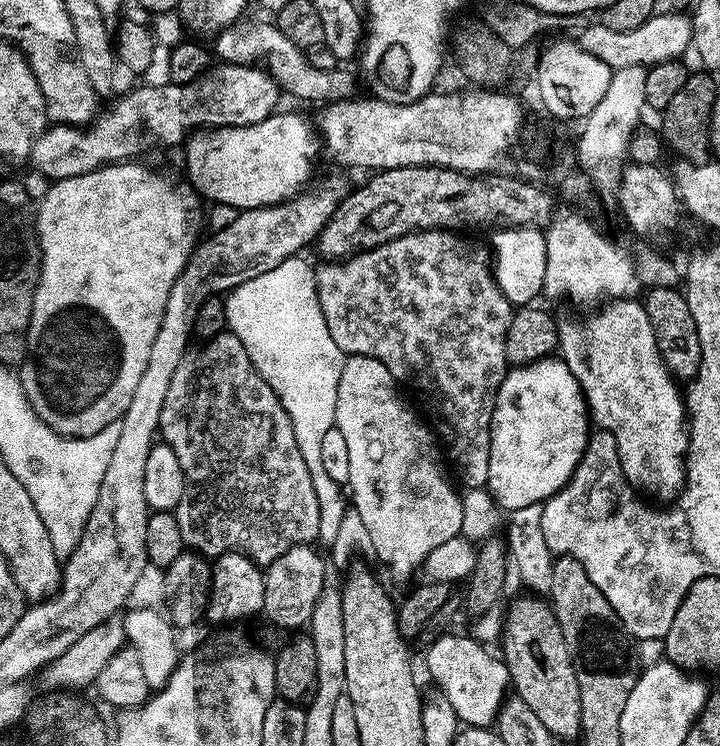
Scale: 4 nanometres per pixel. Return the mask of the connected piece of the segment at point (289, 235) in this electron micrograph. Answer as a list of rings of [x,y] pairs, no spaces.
[[[332,176],[317,188],[311,188],[285,199],[282,204],[237,211],[227,223],[215,229],[213,236],[205,240],[203,237],[197,243],[188,265],[180,271],[170,290],[170,298],[166,298],[162,326],[154,338],[154,346],[150,346],[153,358],[183,358],[189,355],[188,339],[192,336],[192,327],[211,296],[227,294],[242,282],[258,278],[258,274],[266,274],[266,270],[274,270],[274,266],[282,266],[286,258],[301,255],[307,244],[317,243],[321,230],[328,225],[336,208],[349,194],[350,185],[342,177]]]

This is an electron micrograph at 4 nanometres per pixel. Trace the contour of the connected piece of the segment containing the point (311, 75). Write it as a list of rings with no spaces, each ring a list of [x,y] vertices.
[[[242,18],[216,34],[213,43],[217,59],[230,64],[249,64],[262,59],[265,69],[275,78],[281,91],[300,100],[312,100],[320,104],[349,99],[355,95],[356,78],[350,71],[343,68],[331,72],[320,70],[312,64],[305,49],[290,41],[279,25],[248,19]]]

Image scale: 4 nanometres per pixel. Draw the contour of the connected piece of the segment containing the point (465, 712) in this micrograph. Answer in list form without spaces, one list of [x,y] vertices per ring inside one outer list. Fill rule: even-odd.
[[[456,633],[442,634],[427,647],[425,654],[428,672],[463,725],[489,728],[495,723],[500,708],[507,699],[511,687],[509,670],[503,659],[494,658],[479,640]]]

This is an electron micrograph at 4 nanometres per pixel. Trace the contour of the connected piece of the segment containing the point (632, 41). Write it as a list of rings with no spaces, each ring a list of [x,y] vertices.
[[[664,12],[654,14],[646,22],[642,22],[642,26],[638,26],[634,30],[610,30],[610,26],[593,22],[581,36],[578,36],[578,43],[581,51],[594,54],[594,58],[598,58],[602,62],[606,62],[606,66],[610,69],[625,68],[626,66],[642,66],[643,68],[651,68],[654,64],[661,64],[667,60],[679,60],[685,54],[684,51],[691,49],[692,45],[692,17],[680,12]]]

